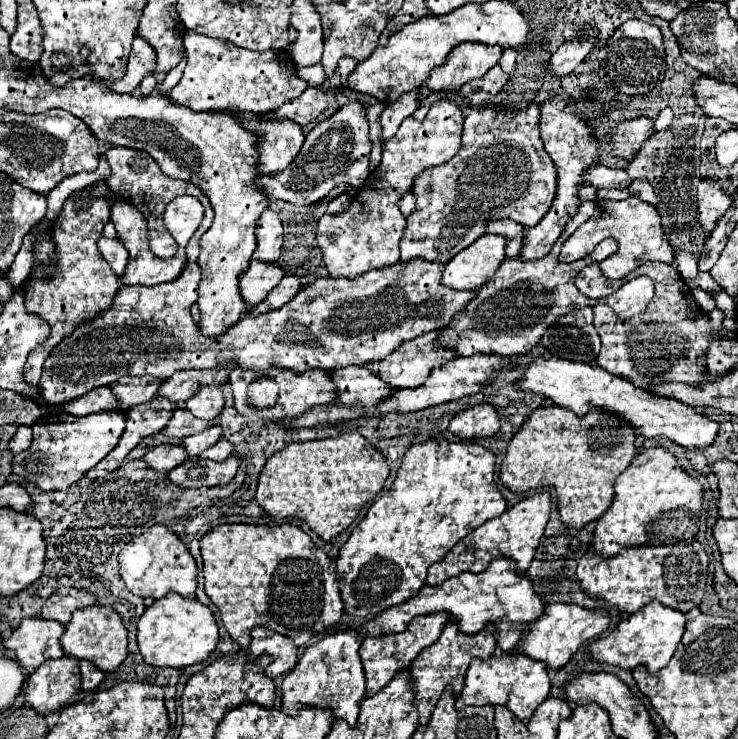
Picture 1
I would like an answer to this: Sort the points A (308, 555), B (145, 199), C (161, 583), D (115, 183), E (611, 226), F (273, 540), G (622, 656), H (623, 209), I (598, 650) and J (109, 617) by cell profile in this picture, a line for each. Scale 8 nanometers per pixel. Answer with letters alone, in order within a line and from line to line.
A F
B D
C
E H
G I
J

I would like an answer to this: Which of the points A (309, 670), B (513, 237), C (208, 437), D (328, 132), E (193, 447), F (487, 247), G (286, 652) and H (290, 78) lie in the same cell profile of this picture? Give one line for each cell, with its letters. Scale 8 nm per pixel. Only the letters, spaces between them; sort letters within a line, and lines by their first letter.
A
B
C E
D
F
G
H

